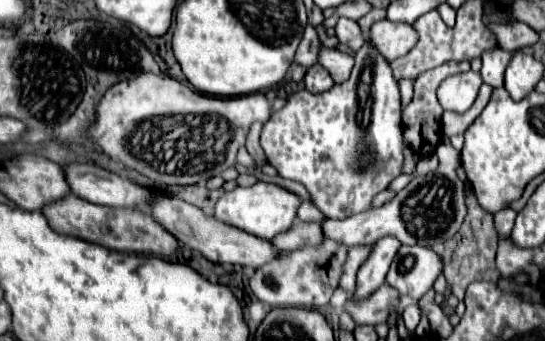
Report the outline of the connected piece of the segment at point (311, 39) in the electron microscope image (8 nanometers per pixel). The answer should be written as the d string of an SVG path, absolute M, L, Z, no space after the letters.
M306 27L304 31L304 37L298 45L298 51L296 51L296 57L294 57L294 63L310 69L316 59L318 59L318 49L320 49L320 39L318 39L318 33L314 27Z

